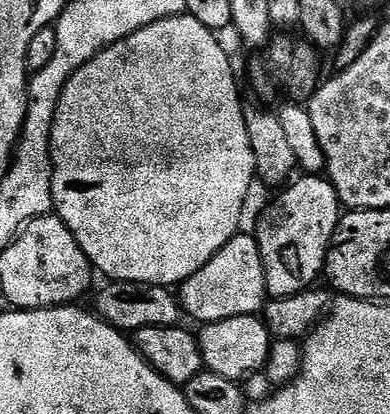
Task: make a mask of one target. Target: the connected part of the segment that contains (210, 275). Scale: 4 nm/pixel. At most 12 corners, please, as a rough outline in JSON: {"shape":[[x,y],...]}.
{"shape":[[253,235],[177,289],[199,325],[257,316],[268,293]]}

